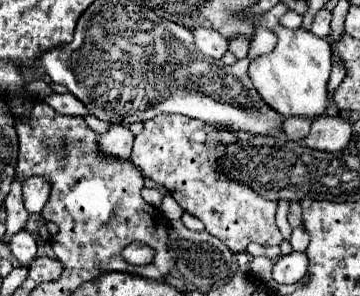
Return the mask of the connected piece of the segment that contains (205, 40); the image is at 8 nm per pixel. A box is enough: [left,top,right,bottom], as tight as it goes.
[193,27,227,59]

